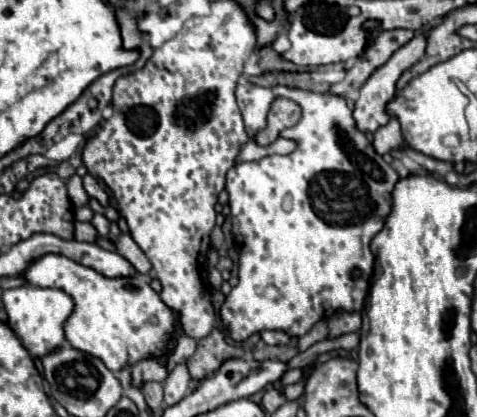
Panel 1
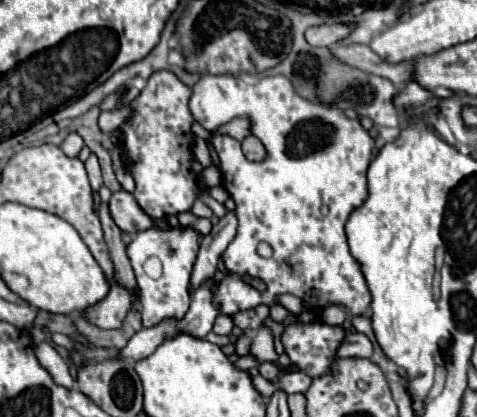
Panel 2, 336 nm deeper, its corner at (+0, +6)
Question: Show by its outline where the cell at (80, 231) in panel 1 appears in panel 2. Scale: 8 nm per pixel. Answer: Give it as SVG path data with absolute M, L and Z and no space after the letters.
M127 190L113 192L113 196L109 200L109 208L111 208L113 220L117 222L117 226L123 232L137 234L155 224L155 220L137 204L133 194L129 194Z

